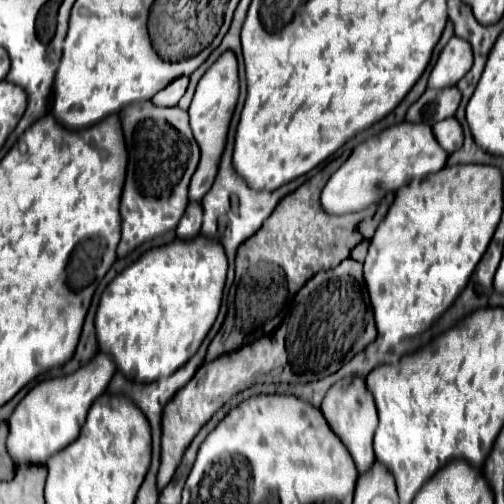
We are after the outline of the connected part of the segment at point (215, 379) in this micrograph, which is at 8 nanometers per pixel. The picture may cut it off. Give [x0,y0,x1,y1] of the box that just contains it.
[156,258,376,490]

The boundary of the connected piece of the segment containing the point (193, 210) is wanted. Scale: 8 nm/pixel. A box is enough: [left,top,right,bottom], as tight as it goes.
[176,202,202,240]

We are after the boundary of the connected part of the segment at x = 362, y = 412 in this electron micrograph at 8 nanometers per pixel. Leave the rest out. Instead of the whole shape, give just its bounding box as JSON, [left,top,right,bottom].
[320,378,378,474]

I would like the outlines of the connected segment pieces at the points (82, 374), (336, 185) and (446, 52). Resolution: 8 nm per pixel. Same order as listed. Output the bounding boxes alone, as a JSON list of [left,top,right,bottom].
[[8,352,116,466],[320,122,448,216],[428,36,472,90]]

